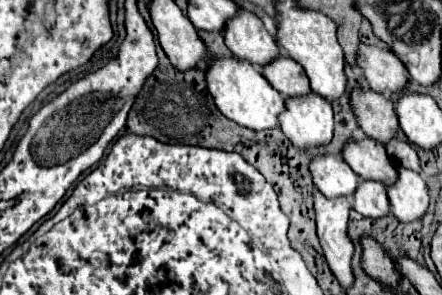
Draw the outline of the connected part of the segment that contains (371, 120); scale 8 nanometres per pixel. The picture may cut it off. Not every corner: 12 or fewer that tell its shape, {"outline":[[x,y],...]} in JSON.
{"outline":[[354,88],[350,106],[362,132],[382,144],[394,138],[394,104]]}

